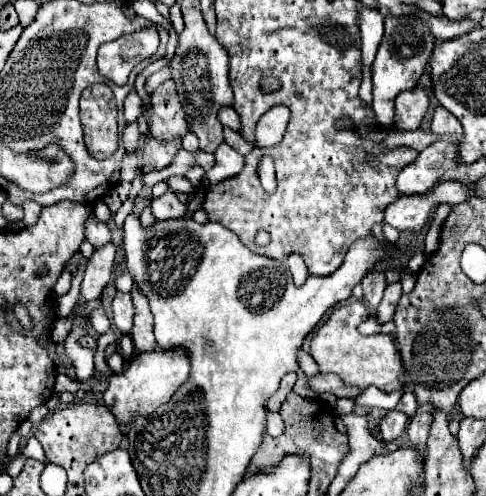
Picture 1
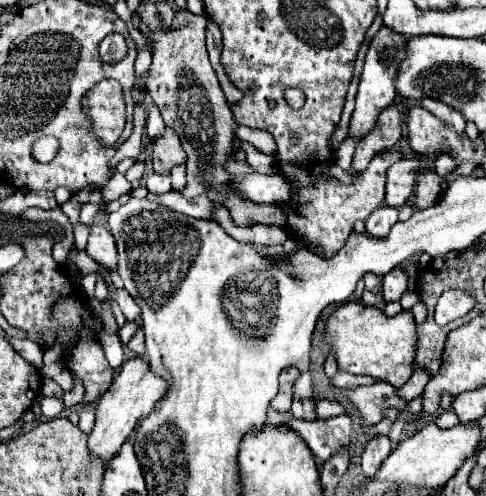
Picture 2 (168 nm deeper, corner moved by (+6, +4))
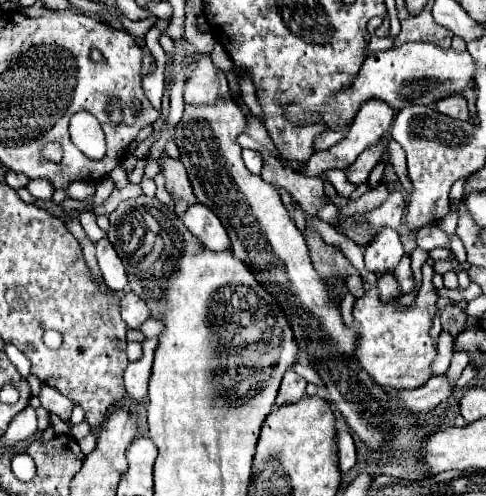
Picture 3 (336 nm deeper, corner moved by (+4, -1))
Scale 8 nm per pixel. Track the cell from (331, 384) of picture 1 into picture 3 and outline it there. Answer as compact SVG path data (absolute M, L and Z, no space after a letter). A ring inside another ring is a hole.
M446 374L430 378L422 388L416 390L400 390L400 402L414 414L418 412L428 412L446 398L452 396L456 384L450 384L446 380Z

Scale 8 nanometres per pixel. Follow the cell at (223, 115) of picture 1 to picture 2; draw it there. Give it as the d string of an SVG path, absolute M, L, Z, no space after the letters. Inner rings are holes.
M236 127L236 137L240 141L248 141L252 143L256 149L260 149L262 153L272 155L274 153L274 139L272 135L268 135L266 131L258 131L258 129L248 129L248 127Z

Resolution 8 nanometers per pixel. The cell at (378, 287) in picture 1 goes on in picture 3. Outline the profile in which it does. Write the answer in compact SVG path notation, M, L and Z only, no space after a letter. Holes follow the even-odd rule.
M384 274L384 276L378 278L378 290L380 290L380 298L382 298L384 302L392 302L392 300L396 300L398 296L404 294L392 274Z

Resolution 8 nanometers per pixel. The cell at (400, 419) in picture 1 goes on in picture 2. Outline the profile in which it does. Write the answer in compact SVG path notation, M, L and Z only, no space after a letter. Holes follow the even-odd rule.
M378 435L376 439L372 439L366 445L366 449L364 449L362 457L360 457L362 459L360 465L362 465L364 477L374 477L374 473L380 467L380 463L388 457L390 451L392 451L392 443L390 443L390 439L386 435Z

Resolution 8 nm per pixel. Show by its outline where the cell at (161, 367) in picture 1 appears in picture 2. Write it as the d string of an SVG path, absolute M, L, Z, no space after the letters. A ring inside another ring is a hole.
M140 357L128 359L122 365L120 373L114 377L110 389L98 399L96 425L94 425L94 429L92 429L90 437L88 437L90 453L100 457L104 463L108 459L112 459L120 451L122 443L130 437L136 423L152 413L154 405L164 397L166 389L168 389L166 379L158 377L158 373L154 373L150 369L150 365L146 365L144 359L140 359Z

